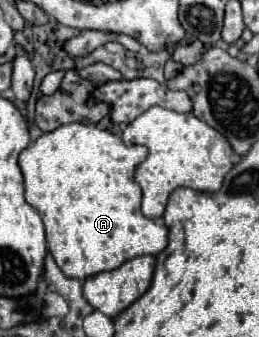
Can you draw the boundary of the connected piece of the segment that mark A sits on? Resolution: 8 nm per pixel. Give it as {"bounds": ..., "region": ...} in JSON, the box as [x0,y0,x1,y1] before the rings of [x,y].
{"bounds":[20,124,168,280],"region":[[[64,124],[54,132],[42,134],[20,154],[24,174],[26,202],[38,210],[46,228],[48,250],[60,270],[70,278],[86,280],[100,272],[110,272],[136,256],[158,256],[168,242],[168,230],[162,222],[144,218],[140,212],[142,188],[136,184],[136,166],[148,156],[146,146],[126,146],[112,132],[92,124]]]}

